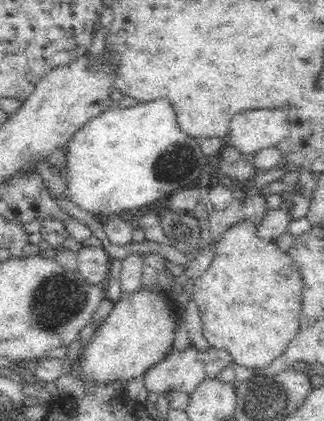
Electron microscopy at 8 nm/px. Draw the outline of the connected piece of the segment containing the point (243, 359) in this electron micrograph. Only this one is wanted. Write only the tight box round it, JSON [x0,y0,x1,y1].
[192,218,304,371]

